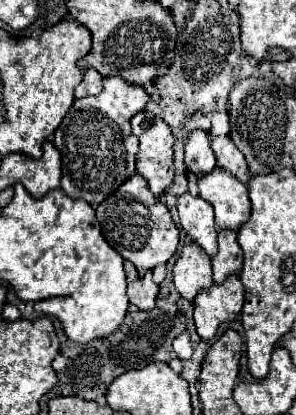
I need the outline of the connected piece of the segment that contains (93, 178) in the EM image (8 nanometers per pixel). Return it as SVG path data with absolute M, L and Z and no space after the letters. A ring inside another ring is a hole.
M105 78L103 92L75 100L63 122L53 132L53 144L61 152L61 190L71 198L101 204L117 186L135 174L139 142L131 132L131 118L145 110L149 94L141 86L127 86L123 78Z

